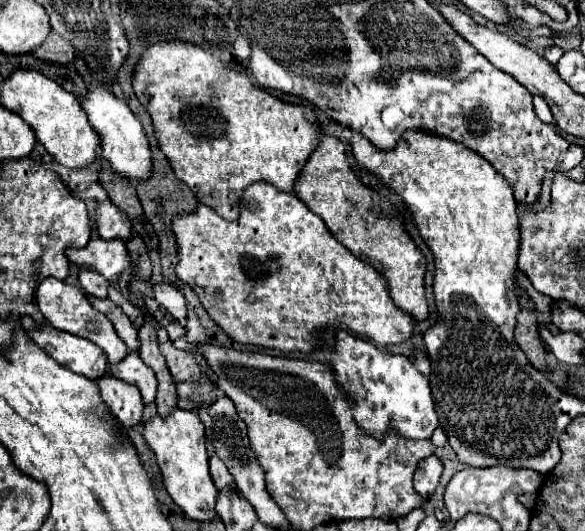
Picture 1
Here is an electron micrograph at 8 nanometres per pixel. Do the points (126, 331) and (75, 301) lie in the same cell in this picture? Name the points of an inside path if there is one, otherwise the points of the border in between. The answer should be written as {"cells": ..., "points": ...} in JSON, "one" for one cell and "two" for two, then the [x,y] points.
{"cells":"two","points":[[87,295],[90,304],[112,322],[118,336],[124,340],[129,349]]}

